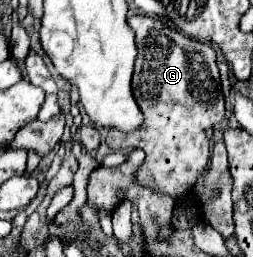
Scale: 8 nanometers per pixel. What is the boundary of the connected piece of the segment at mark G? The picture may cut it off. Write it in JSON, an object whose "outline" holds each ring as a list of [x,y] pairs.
{"outline":[[[132,16],[128,24],[136,32],[136,44],[138,44],[132,88],[134,88],[134,98],[144,114],[144,128],[140,132],[121,133],[118,130],[108,132],[106,144],[115,151],[136,148],[144,150],[146,158],[136,172],[136,182],[150,188],[152,192],[162,192],[176,198],[180,194],[186,194],[208,166],[210,150],[208,150],[206,128],[212,128],[224,120],[224,96],[220,90],[216,52],[210,44],[198,42],[194,38],[176,32],[162,18]]]}

